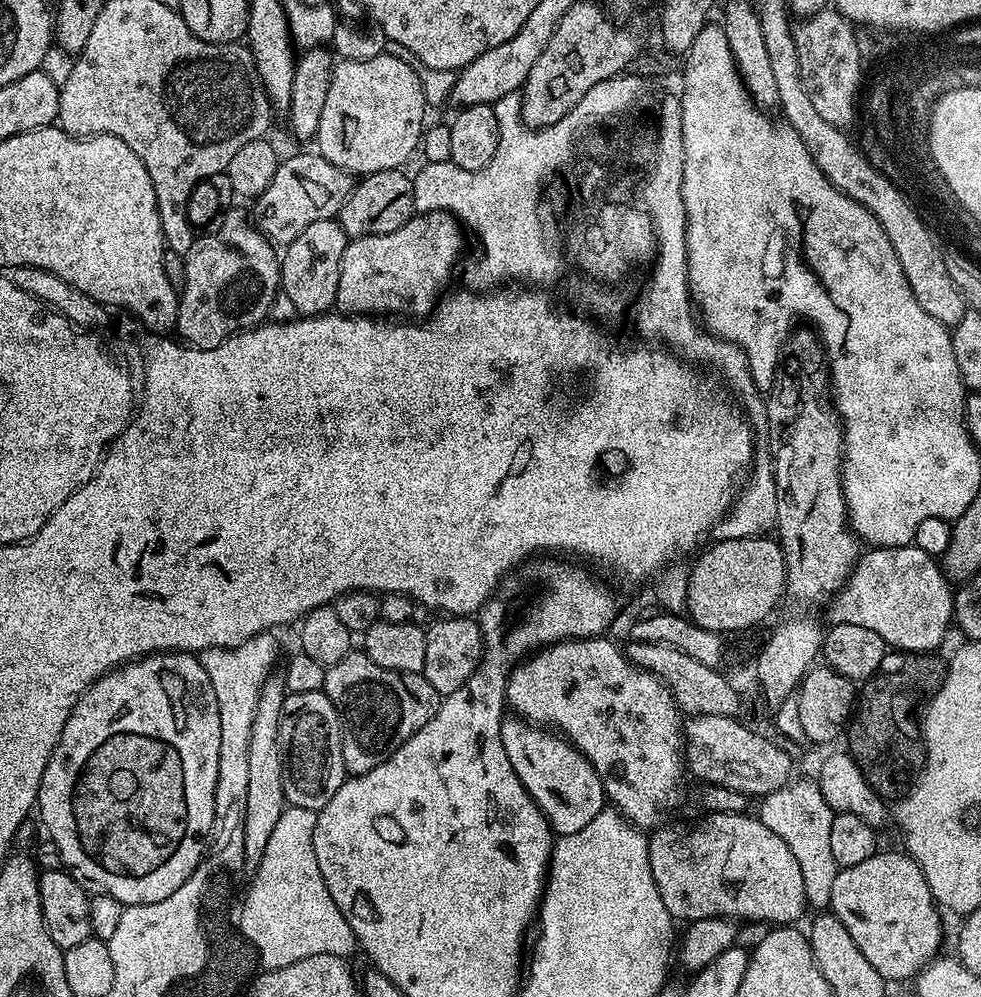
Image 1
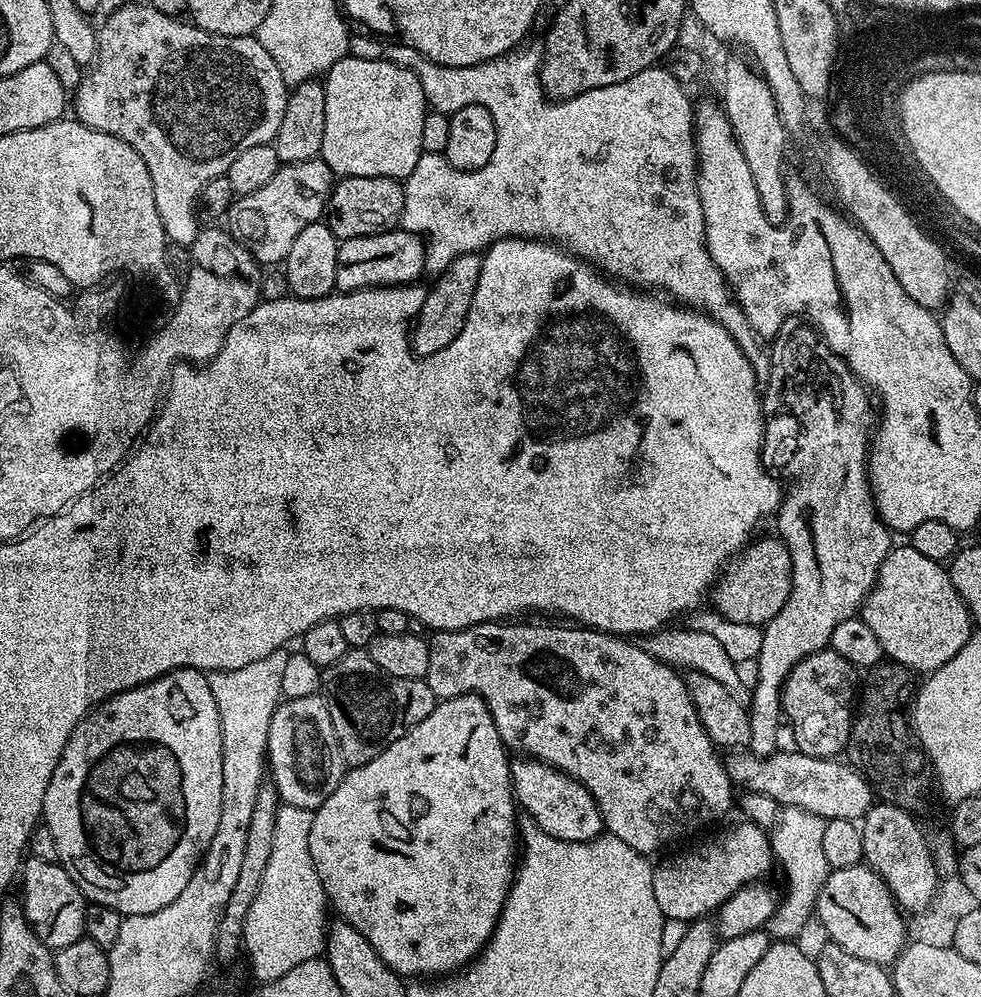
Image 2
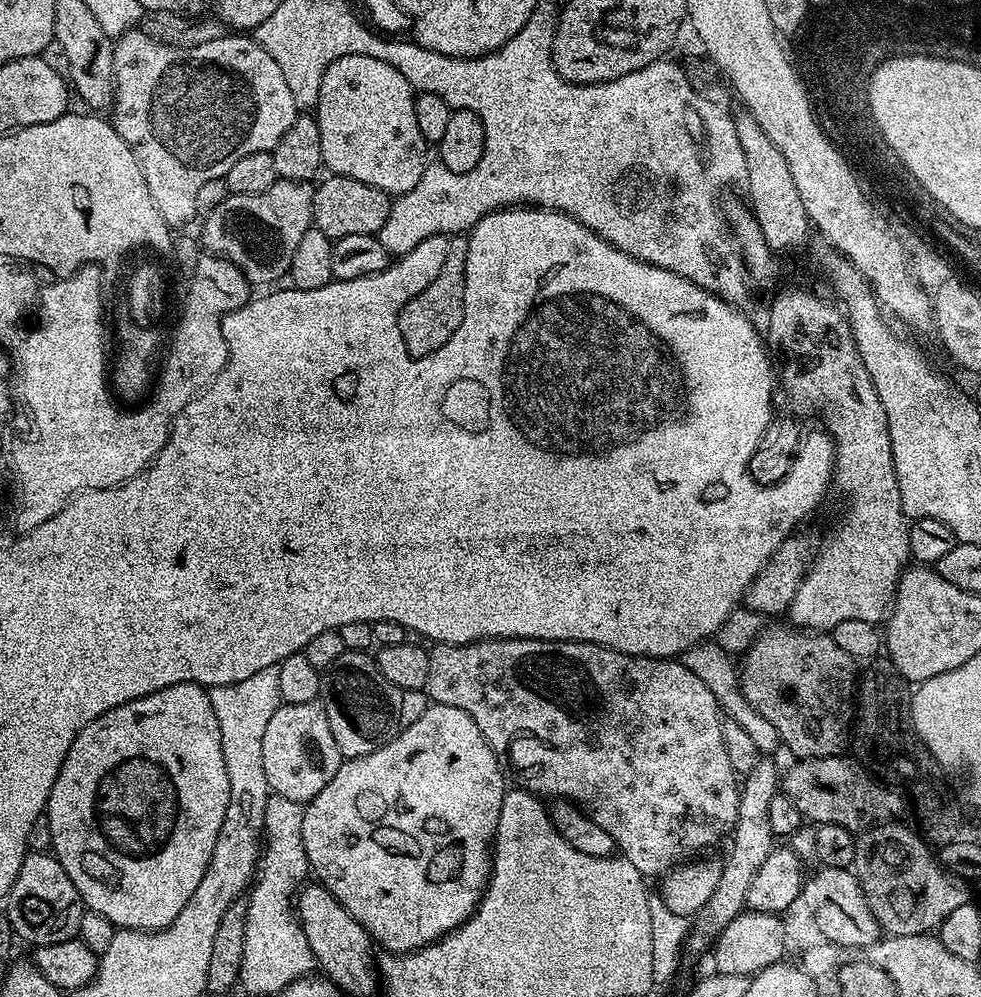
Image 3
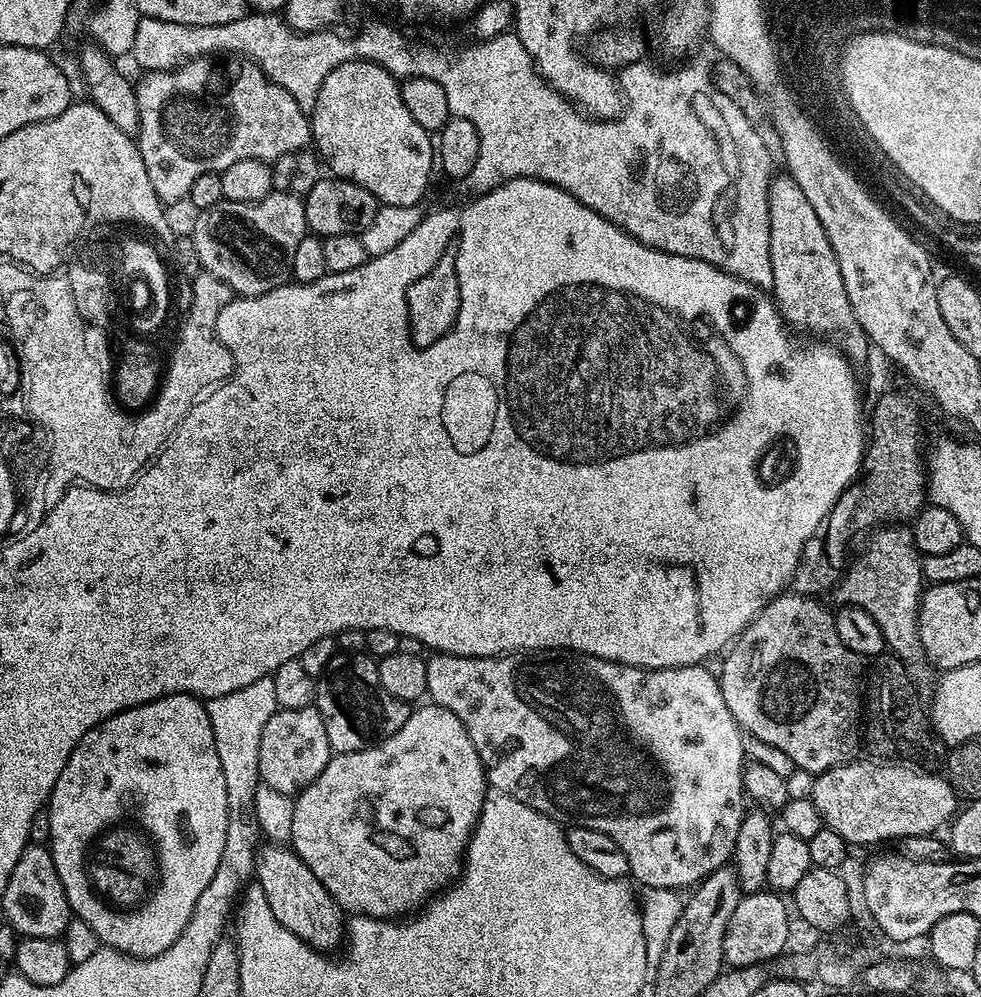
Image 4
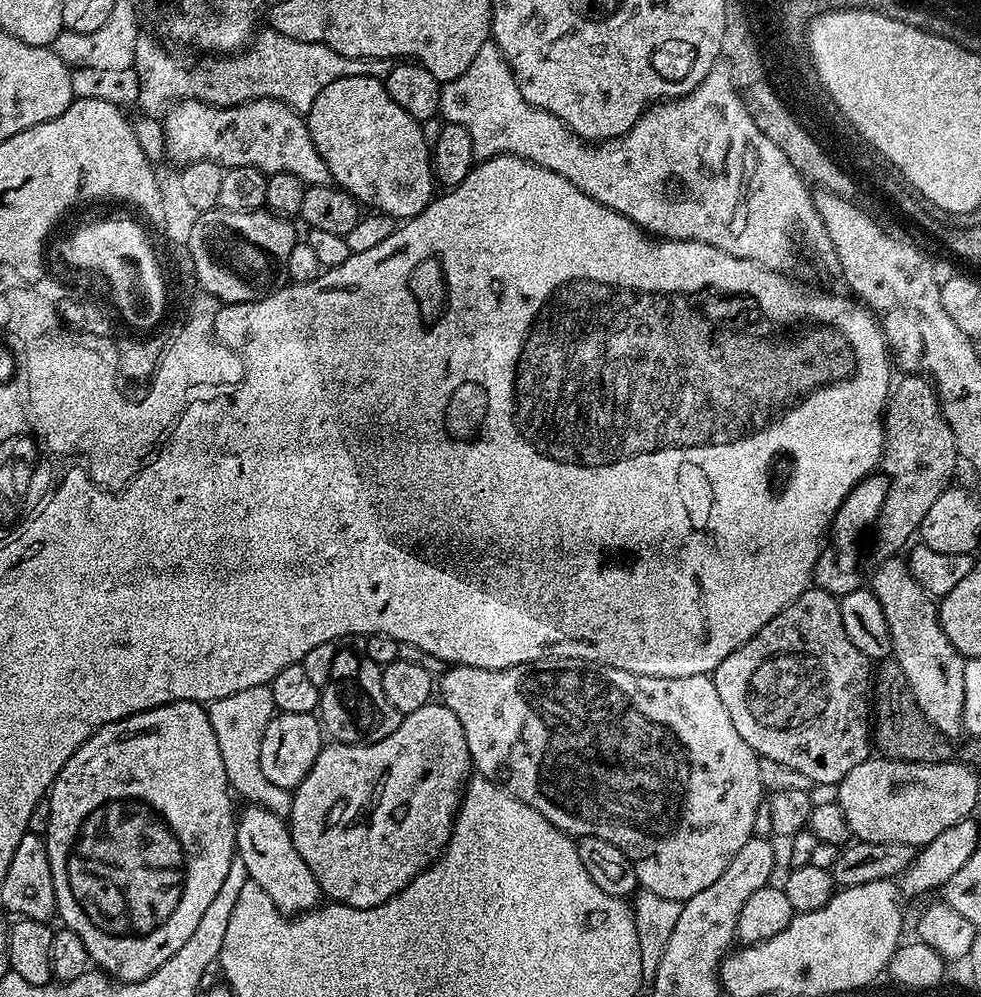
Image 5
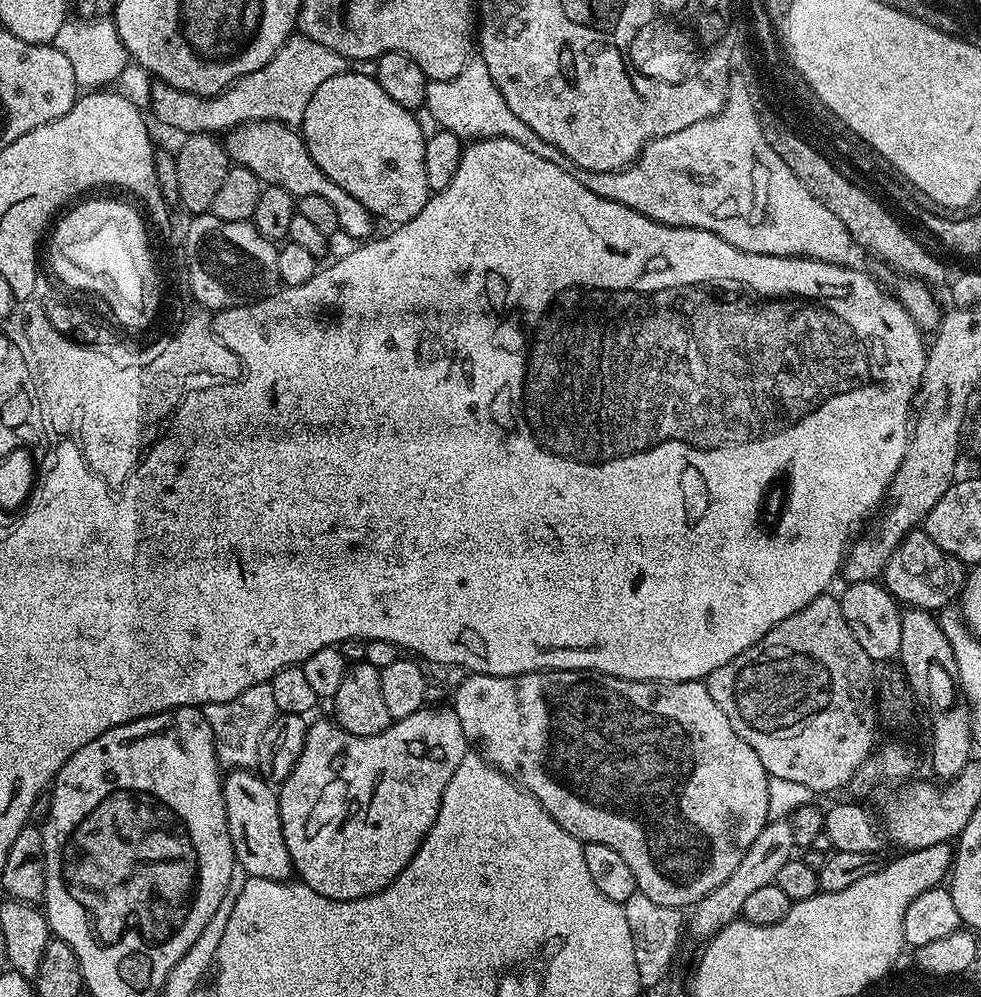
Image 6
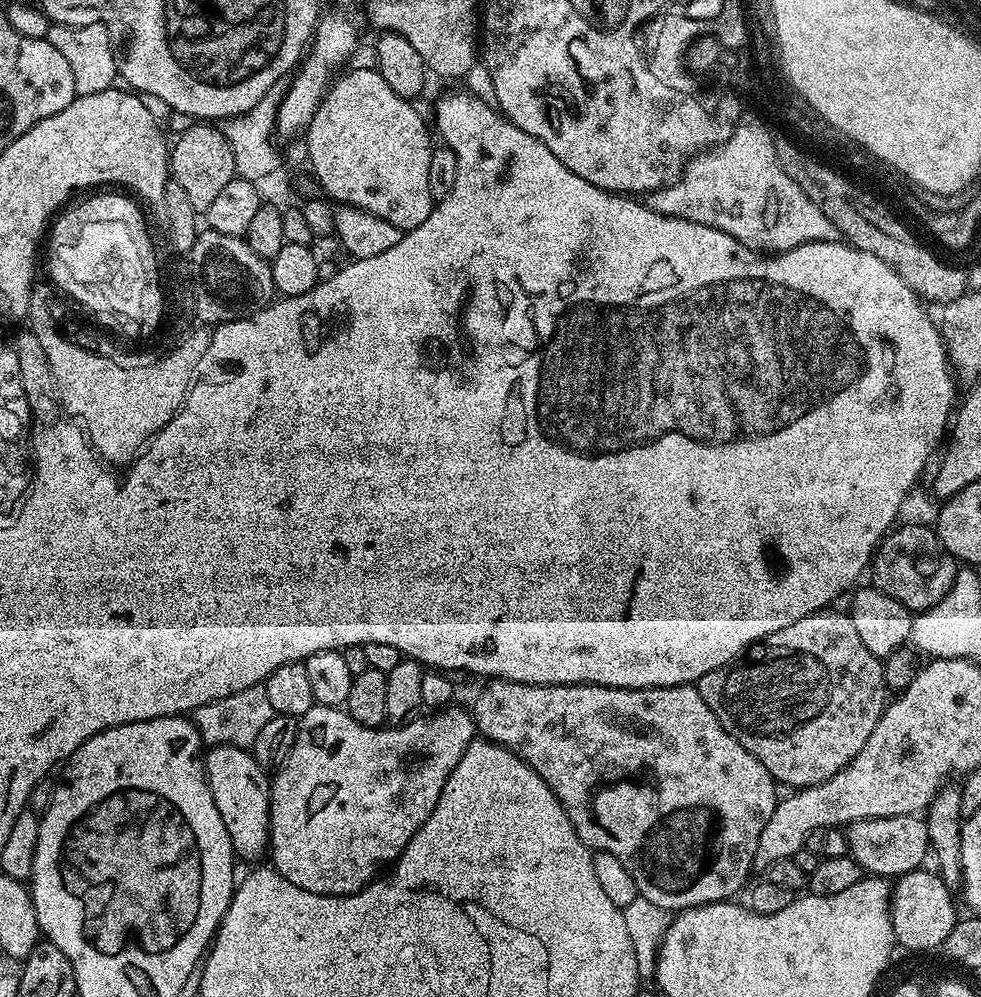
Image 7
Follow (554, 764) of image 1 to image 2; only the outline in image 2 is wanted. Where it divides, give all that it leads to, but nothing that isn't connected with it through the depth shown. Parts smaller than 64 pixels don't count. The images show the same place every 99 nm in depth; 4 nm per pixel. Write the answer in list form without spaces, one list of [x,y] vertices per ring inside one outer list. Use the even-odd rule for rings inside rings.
[[[516,758],[511,761],[512,765],[512,795],[523,815],[534,821],[540,829],[550,838],[558,838],[562,842],[586,842],[595,840],[597,836],[605,831],[604,819],[584,784],[579,784],[573,776],[566,775],[565,772],[557,772],[548,764],[543,764],[540,760],[531,758]]]

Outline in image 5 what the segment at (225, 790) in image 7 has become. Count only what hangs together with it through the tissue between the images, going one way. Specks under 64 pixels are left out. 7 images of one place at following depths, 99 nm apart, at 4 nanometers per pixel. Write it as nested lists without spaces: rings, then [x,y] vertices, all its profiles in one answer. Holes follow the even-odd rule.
[[[251,803],[239,809],[236,817],[236,856],[242,866],[246,866],[249,881],[262,886],[262,890],[270,894],[270,902],[274,902],[279,912],[310,912],[321,903],[318,882],[314,874],[310,874],[310,866],[302,862],[302,854],[298,854],[289,825],[281,813]]]

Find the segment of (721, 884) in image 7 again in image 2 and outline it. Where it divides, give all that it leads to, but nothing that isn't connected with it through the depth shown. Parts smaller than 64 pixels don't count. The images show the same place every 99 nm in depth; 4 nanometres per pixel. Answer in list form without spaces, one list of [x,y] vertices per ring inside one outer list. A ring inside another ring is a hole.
[[[520,622],[479,624],[457,632],[433,631],[427,637],[430,666],[426,666],[423,680],[430,686],[430,690],[434,690],[437,701],[446,702],[450,698],[470,693],[481,696],[494,718],[494,726],[498,726],[504,747],[521,757],[540,760],[543,764],[555,768],[557,772],[565,772],[566,775],[573,776],[579,784],[584,784],[586,790],[590,790],[602,814],[605,829],[611,835],[622,838],[622,842],[626,842],[626,846],[630,846],[636,852],[653,854],[652,852],[682,839],[683,836],[692,836],[695,832],[702,831],[707,824],[722,819],[731,810],[734,785],[728,777],[725,761],[712,739],[706,734],[688,693],[687,683],[677,669],[651,657],[639,643],[622,636],[612,636],[608,632],[597,632],[595,628],[587,626],[551,628],[548,624],[516,623]]]

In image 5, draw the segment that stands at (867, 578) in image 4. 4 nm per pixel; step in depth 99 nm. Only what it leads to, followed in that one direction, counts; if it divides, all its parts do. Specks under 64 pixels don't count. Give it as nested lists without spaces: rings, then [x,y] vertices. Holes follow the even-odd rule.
[[[893,558],[882,561],[870,577],[872,593],[882,602],[882,614],[886,614],[886,626],[890,626],[892,639],[892,656],[902,666],[902,674],[906,674],[906,682],[910,682],[910,690],[914,694],[914,702],[918,702],[918,710],[926,714],[926,718],[943,736],[956,738],[964,732],[964,666],[965,657],[946,638],[940,625],[940,613],[933,597],[928,595],[910,574],[907,563],[903,559]]]

